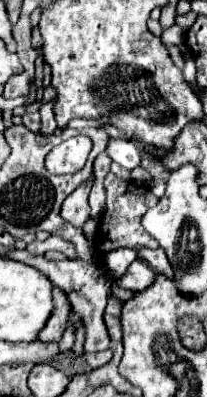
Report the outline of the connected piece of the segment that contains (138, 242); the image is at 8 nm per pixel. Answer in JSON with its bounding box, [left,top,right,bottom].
[96,173,158,253]

